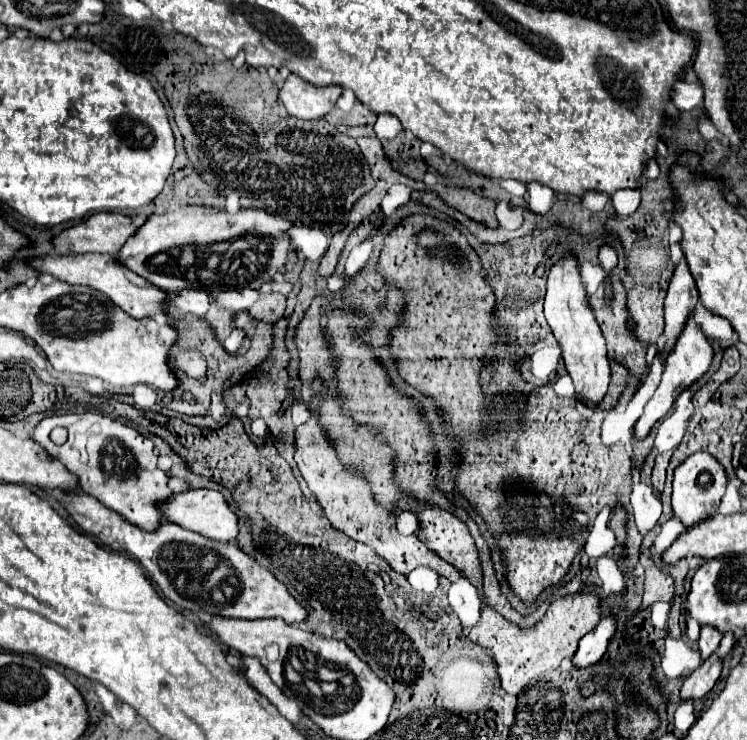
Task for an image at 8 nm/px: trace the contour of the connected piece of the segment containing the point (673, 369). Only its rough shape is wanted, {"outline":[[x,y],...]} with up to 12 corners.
{"outline":[[684,326],[662,380],[634,426],[646,438],[676,398],[708,370],[712,346]]}

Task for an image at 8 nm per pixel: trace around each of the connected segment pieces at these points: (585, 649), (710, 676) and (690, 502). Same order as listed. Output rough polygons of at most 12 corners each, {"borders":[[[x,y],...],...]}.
{"borders":[[[602,618],[580,640],[572,658],[578,670],[604,656],[614,630],[614,618]],[[712,654],[682,684],[682,700],[704,698],[720,678],[722,662]],[[708,452],[674,472],[672,512],[692,528],[718,512],[726,472]]]}

